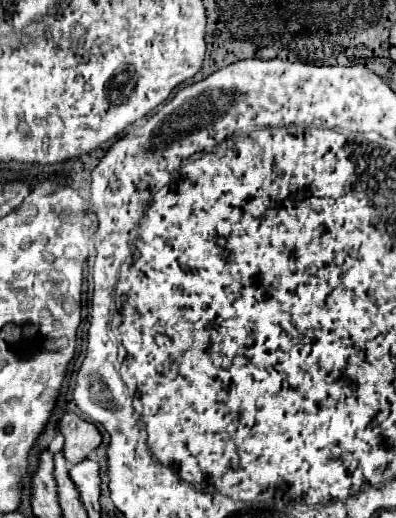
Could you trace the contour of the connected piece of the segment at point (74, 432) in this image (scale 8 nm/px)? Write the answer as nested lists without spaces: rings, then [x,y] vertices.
[[[65,413],[59,427],[65,435],[63,453],[71,465],[87,459],[89,453],[93,453],[103,441],[99,429],[75,413]]]

